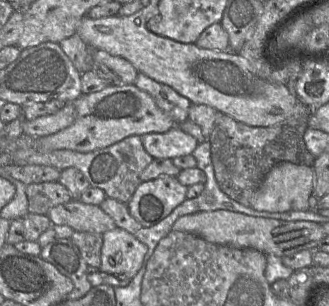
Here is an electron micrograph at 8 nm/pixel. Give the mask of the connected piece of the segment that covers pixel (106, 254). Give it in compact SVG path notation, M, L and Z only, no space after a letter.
M119 227L102 235L99 270L103 272L104 283L113 287L125 287L140 270L147 246Z

